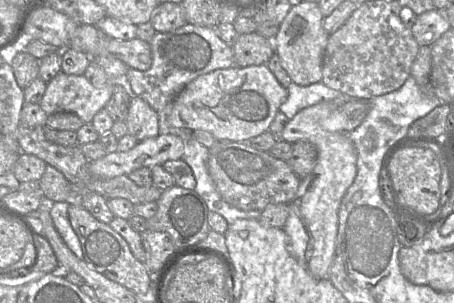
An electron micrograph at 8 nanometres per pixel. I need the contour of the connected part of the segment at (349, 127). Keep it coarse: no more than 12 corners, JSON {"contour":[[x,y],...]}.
{"contour":[[368,99],[350,100],[322,120],[330,132],[349,133],[363,122]]}

